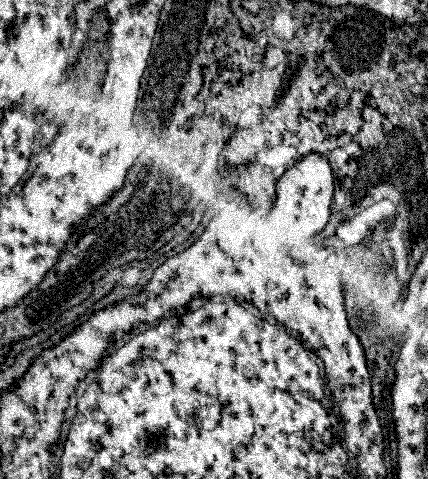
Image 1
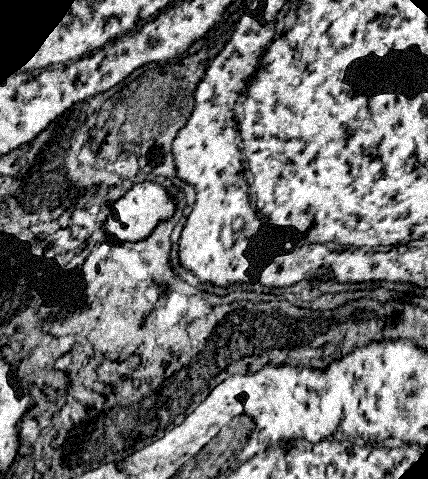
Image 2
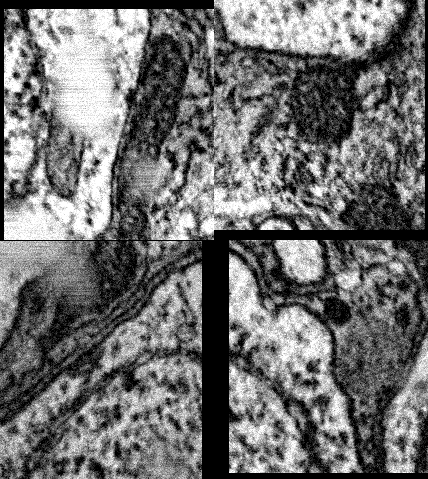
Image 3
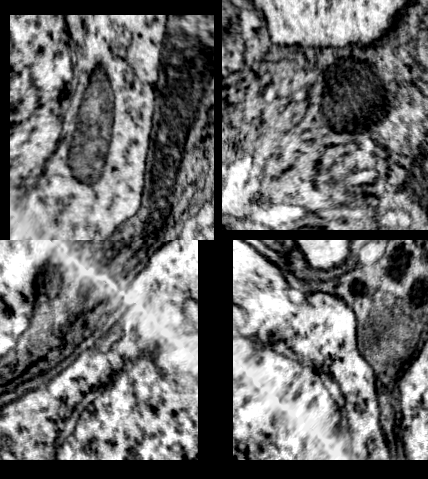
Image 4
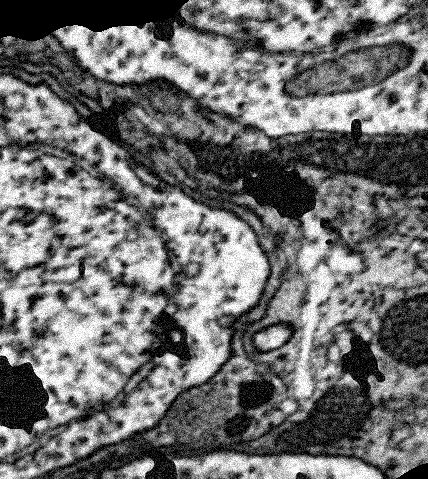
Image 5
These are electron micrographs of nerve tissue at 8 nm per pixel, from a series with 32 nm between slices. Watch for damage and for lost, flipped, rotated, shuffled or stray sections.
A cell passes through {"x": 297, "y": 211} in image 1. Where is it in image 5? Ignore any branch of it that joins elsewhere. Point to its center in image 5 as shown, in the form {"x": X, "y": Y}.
{"x": 271, "y": 339}

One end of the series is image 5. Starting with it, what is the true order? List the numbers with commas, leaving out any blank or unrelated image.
5, 4, 3, 2, 1

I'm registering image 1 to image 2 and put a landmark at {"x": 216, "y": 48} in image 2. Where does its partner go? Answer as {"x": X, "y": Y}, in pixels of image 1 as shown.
{"x": 377, "y": 389}

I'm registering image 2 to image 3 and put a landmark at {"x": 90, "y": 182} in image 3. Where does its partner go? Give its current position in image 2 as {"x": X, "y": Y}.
{"x": 214, "y": 418}

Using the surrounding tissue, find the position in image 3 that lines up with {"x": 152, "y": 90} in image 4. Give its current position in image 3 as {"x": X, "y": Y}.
{"x": 130, "y": 99}

